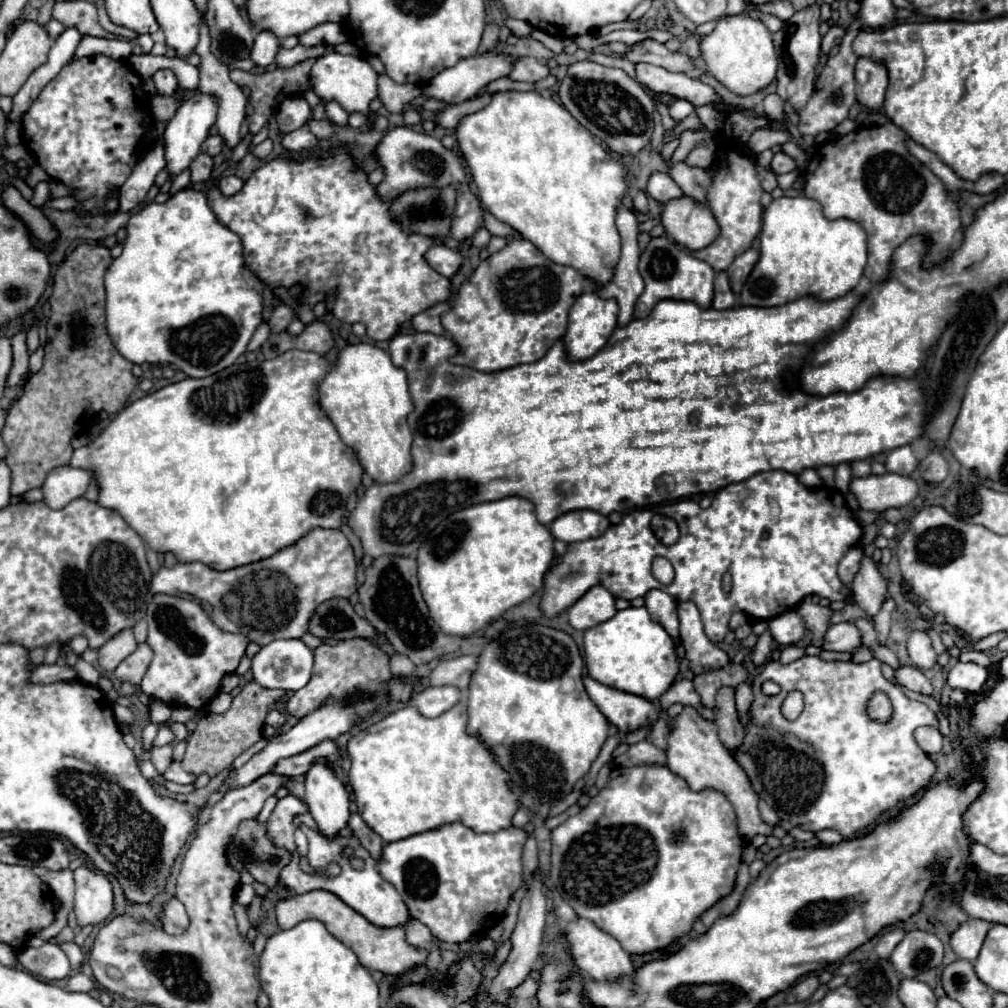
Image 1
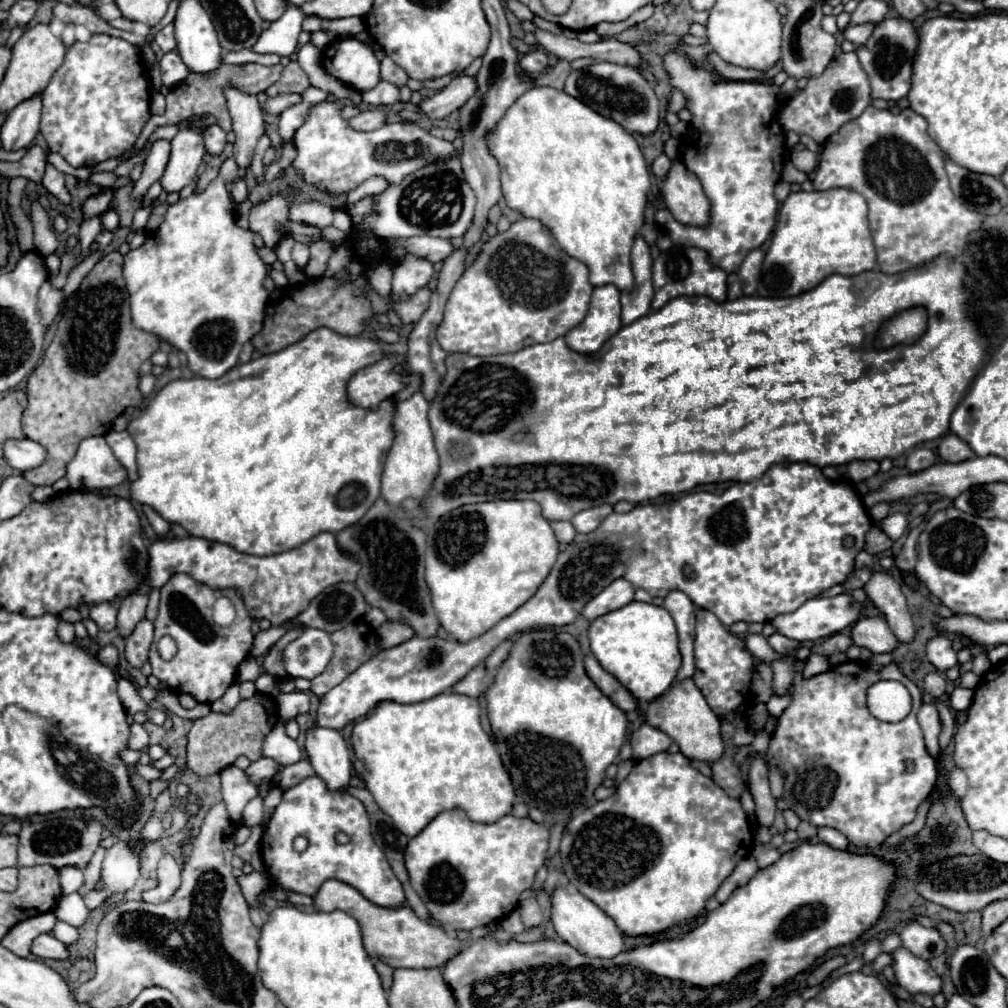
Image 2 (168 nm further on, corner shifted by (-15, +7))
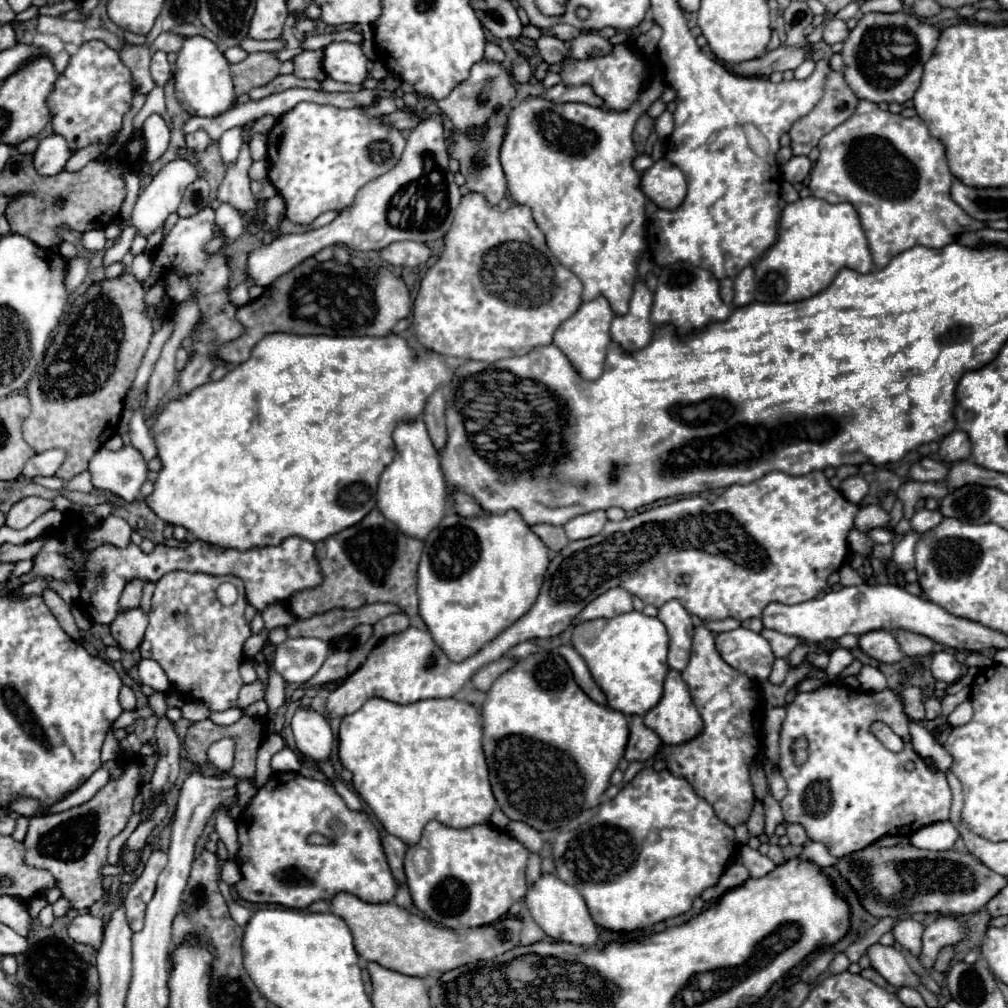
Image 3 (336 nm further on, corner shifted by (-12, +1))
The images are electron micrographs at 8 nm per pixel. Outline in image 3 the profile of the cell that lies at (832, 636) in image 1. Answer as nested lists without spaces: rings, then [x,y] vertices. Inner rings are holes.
[[[873,630],[873,632],[859,636],[859,646],[867,656],[871,656],[877,662],[885,662],[885,664],[899,662],[905,656],[893,632],[889,630]]]

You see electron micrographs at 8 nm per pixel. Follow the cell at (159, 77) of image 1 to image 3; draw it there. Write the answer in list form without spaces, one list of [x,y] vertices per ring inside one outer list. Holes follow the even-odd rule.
[[[155,52],[151,56],[151,78],[155,80],[155,84],[165,86],[169,76],[171,76],[171,64],[167,62],[167,54],[165,52]]]

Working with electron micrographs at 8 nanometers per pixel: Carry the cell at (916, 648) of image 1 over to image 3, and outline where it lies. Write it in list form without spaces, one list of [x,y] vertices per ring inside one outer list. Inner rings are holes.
[[[937,652],[937,654],[933,654],[931,672],[937,680],[953,684],[955,680],[961,678],[961,664],[955,660],[955,656],[951,652]]]

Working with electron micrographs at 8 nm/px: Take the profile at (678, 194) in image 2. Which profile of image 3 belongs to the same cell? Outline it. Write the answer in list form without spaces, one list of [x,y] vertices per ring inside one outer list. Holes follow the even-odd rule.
[[[661,158],[651,168],[641,172],[641,192],[647,194],[659,208],[677,208],[687,192],[687,182],[683,172]]]

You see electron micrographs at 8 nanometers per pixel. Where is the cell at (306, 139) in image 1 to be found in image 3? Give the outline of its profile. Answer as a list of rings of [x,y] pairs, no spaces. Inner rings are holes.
[[[299,102],[295,108],[285,112],[277,124],[267,134],[267,164],[269,164],[269,182],[277,188],[277,192],[285,200],[285,218],[293,224],[311,224],[319,214],[329,210],[345,210],[359,188],[377,176],[391,170],[405,148],[405,138],[397,128],[389,128],[389,124],[379,116],[369,116],[365,112],[367,106],[341,110],[335,106],[321,106],[313,102]]]

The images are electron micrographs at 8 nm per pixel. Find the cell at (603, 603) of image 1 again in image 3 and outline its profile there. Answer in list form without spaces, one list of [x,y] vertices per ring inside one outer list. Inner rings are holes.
[[[611,588],[609,592],[601,594],[593,602],[589,602],[583,612],[579,614],[579,620],[595,620],[595,618],[613,618],[625,612],[633,610],[631,594],[623,588]]]

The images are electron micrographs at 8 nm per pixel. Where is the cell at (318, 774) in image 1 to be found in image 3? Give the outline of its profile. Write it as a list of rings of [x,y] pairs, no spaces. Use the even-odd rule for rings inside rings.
[[[297,708],[291,718],[291,728],[299,752],[305,756],[327,760],[333,746],[333,732],[325,716],[313,708]]]

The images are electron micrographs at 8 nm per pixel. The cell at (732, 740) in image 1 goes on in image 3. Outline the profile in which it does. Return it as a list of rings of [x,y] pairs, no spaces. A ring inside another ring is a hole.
[[[755,802],[755,806],[753,806],[753,812],[751,812],[749,820],[747,820],[749,834],[751,834],[751,836],[761,836],[761,834],[763,834],[763,826],[765,826],[763,804],[761,804],[761,802]]]

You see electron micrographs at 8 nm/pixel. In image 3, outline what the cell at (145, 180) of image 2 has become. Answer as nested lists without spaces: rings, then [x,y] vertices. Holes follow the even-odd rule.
[[[151,114],[143,124],[143,136],[147,140],[143,160],[155,162],[167,150],[167,144],[169,144],[169,128],[165,120],[159,114]]]

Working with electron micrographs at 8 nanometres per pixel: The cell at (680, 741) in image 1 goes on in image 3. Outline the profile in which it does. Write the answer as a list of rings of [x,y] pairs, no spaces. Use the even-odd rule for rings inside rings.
[[[669,670],[665,676],[665,690],[655,708],[645,716],[645,726],[657,732],[663,744],[683,744],[703,730],[703,720],[689,696],[687,684],[679,672]]]

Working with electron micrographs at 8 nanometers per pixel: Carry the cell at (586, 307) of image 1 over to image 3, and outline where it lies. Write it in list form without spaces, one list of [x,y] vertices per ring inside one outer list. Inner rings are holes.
[[[599,296],[591,302],[581,304],[581,308],[569,320],[565,320],[565,324],[561,324],[557,328],[557,332],[553,334],[553,344],[557,344],[557,348],[561,348],[561,352],[565,352],[567,360],[573,364],[573,368],[577,368],[577,372],[581,372],[581,378],[585,378],[585,380],[597,380],[597,376],[601,376],[601,372],[603,372],[607,346],[611,342],[609,326],[611,326],[613,316],[615,314],[611,310],[609,302],[603,296]]]

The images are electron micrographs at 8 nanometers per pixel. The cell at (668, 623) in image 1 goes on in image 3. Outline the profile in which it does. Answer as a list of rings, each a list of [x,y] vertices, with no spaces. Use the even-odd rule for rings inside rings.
[[[671,600],[659,608],[657,618],[665,624],[669,634],[667,664],[673,670],[683,670],[691,656],[691,638],[693,638],[691,616],[677,600]]]

